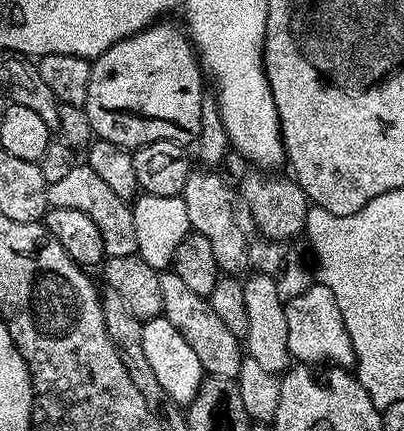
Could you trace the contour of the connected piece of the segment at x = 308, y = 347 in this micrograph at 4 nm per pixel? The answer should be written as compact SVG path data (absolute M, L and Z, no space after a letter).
M312 282L305 294L286 301L285 323L289 326L289 350L300 365L316 366L322 360L332 360L335 366L347 366L352 363L355 351L349 342L349 330L345 330L345 318L333 298L329 286Z

